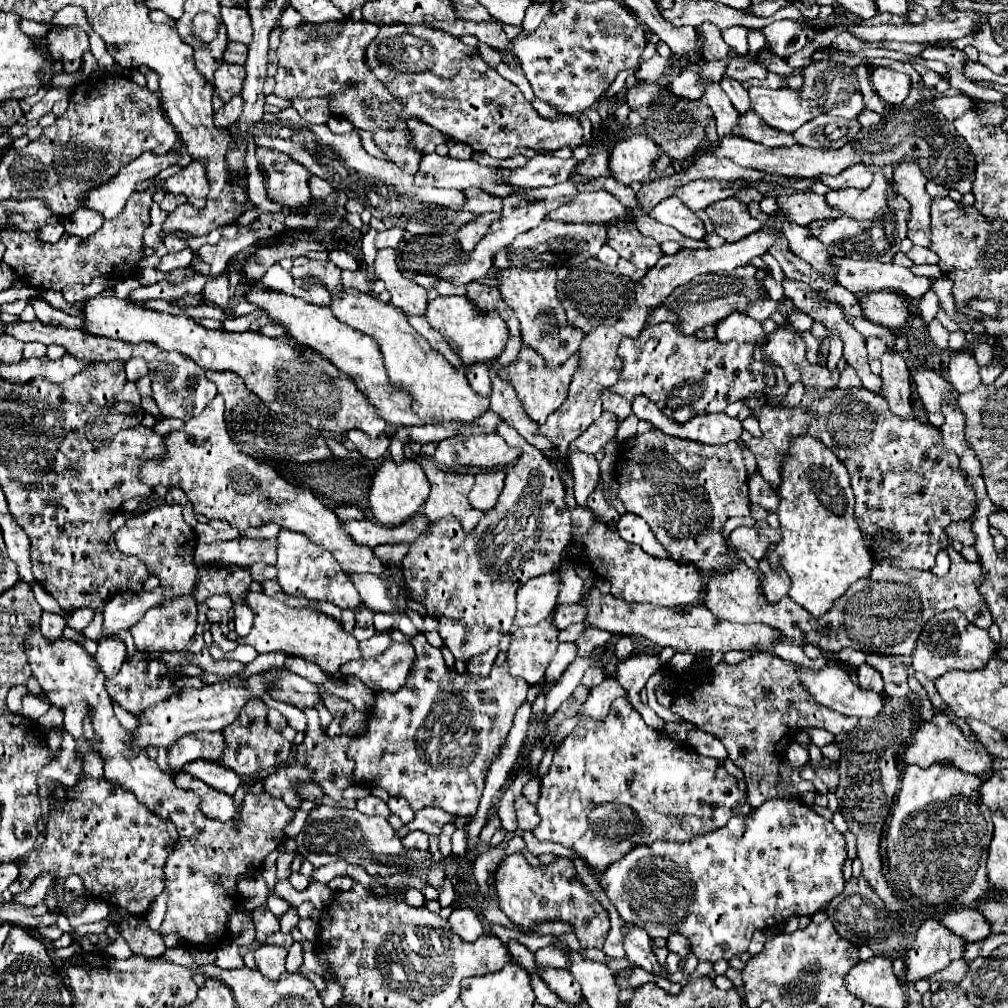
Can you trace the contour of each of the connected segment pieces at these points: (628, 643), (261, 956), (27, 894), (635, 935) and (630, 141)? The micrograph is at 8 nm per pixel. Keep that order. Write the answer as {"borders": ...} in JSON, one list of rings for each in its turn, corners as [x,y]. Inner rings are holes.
{"borders":[[[[624,635],[624,637],[620,637],[620,639],[616,641],[616,645],[614,645],[614,655],[616,655],[618,661],[626,661],[626,659],[632,655],[632,649],[634,649],[632,639]]],[[[264,945],[254,953],[256,967],[262,975],[268,979],[278,979],[284,973],[284,961],[286,961],[286,949],[284,947],[274,947],[274,945]]],[[[46,873],[46,875],[40,875],[40,877],[30,885],[28,891],[24,891],[22,895],[14,895],[12,899],[18,901],[18,903],[22,903],[22,905],[26,905],[26,907],[34,907],[34,905],[42,903],[42,899],[46,897],[46,891],[48,891],[50,887],[52,887],[52,875]]],[[[632,927],[630,935],[624,937],[624,951],[632,963],[636,963],[638,967],[642,967],[654,975],[666,977],[670,983],[680,983],[683,980],[683,969],[671,974],[666,971],[664,965],[658,963],[654,951],[652,951],[652,945],[650,945],[650,937],[640,927]]],[[[632,135],[624,143],[616,143],[610,151],[610,177],[622,185],[644,181],[654,167],[660,151],[658,145],[644,135]]]]}

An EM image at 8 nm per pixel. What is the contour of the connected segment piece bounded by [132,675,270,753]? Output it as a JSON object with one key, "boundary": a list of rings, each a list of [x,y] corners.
{"boundary":[[[252,675],[248,681],[248,687],[242,687],[242,679],[230,679],[224,683],[214,683],[206,685],[204,689],[184,689],[182,693],[174,695],[168,701],[162,701],[138,715],[138,727],[132,733],[132,751],[144,751],[148,747],[164,747],[168,749],[174,739],[180,739],[182,735],[188,733],[198,733],[198,731],[222,731],[226,725],[238,717],[240,709],[244,703],[252,697],[262,697],[270,693],[266,689],[266,681],[260,675]]]}

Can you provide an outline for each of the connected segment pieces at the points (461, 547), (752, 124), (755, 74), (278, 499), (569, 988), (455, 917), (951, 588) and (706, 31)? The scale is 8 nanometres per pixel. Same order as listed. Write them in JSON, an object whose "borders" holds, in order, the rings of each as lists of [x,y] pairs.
{"borders":[[[[500,423],[498,433],[506,443],[518,447],[522,455],[518,463],[506,473],[504,489],[496,505],[484,513],[472,531],[464,531],[460,521],[454,517],[434,521],[430,529],[420,535],[414,545],[410,545],[406,559],[402,559],[402,571],[412,599],[424,603],[426,613],[440,621],[438,633],[444,645],[452,651],[454,659],[464,663],[470,657],[488,651],[492,645],[498,645],[502,635],[510,633],[514,623],[514,595],[518,587],[528,579],[556,571],[562,563],[562,551],[570,543],[570,511],[562,501],[558,469],[542,451],[524,441],[510,425]]],[[[754,111],[740,115],[742,119],[742,137],[762,143],[766,147],[792,147],[798,145],[796,139],[790,133],[778,131],[774,127],[770,127],[768,123],[764,123],[764,119],[760,115],[754,115]]],[[[732,61],[728,71],[726,71],[732,79],[736,81],[748,81],[748,79],[760,79],[764,81],[768,75],[768,69],[760,63],[744,63],[744,61]]],[[[216,395],[198,417],[186,421],[180,429],[166,433],[164,445],[166,451],[162,457],[150,459],[140,467],[140,483],[148,487],[180,487],[196,513],[204,513],[208,519],[226,521],[236,527],[240,535],[250,527],[260,527],[264,521],[272,521],[284,529],[304,533],[312,543],[328,549],[346,575],[382,575],[384,565],[380,559],[368,547],[354,547],[354,543],[342,535],[338,517],[326,509],[312,491],[286,483],[274,467],[246,457],[238,449],[228,435],[222,395]]],[[[542,967],[540,977],[550,987],[550,991],[560,997],[560,1001],[574,1005],[574,1007],[580,1007],[580,1003],[584,1001],[582,991],[580,991],[580,987],[578,987],[578,983],[576,983],[576,979],[572,977],[570,971]]],[[[454,909],[448,923],[452,931],[464,941],[476,941],[484,933],[482,923],[472,909]]],[[[948,547],[948,553],[952,567],[946,577],[936,577],[932,571],[894,571],[890,563],[876,563],[872,573],[866,579],[856,581],[822,617],[812,617],[790,597],[784,597],[780,605],[766,603],[766,599],[758,595],[758,575],[744,561],[734,563],[724,573],[706,577],[704,605],[714,611],[716,617],[732,623],[770,625],[794,639],[798,645],[812,643],[822,651],[834,653],[850,647],[890,659],[906,657],[914,651],[922,627],[942,611],[958,609],[980,629],[988,629],[994,623],[988,603],[980,595],[980,583],[986,579],[986,571],[976,563],[968,563],[952,547]]],[[[709,21],[704,22],[698,34],[703,38],[704,57],[706,59],[726,59],[730,47],[724,43],[721,31]]]]}

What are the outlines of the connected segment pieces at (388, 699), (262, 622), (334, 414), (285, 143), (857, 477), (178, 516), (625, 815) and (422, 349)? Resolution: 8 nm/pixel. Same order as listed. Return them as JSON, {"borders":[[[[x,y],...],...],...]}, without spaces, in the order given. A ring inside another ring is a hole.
{"borders":[[[[416,637],[412,639],[412,645],[418,655],[410,669],[408,683],[395,693],[378,693],[374,709],[368,711],[366,733],[354,735],[350,741],[346,755],[356,763],[354,783],[384,787],[392,797],[404,797],[414,811],[430,805],[440,807],[450,815],[470,817],[476,813],[490,763],[512,729],[514,713],[526,701],[528,683],[510,675],[510,669],[504,663],[500,667],[494,665],[488,677],[466,673],[466,687],[460,687],[460,675],[444,665],[442,655],[422,655],[422,645],[426,645],[426,639]]],[[[264,593],[246,595],[246,603],[254,611],[254,625],[252,625],[252,631],[248,633],[248,637],[240,637],[240,643],[252,645],[258,653],[284,651],[288,655],[302,657],[310,663],[316,663],[338,685],[346,683],[346,675],[340,671],[340,667],[348,661],[362,659],[360,645],[354,639],[354,635],[346,633],[342,629],[342,625],[326,613],[312,611],[312,609],[288,607],[282,601],[268,597]]],[[[116,297],[88,299],[84,301],[82,313],[82,329],[90,335],[128,343],[158,343],[164,351],[180,351],[194,359],[206,371],[234,371],[242,377],[246,389],[256,393],[270,411],[290,417],[296,423],[306,423],[318,431],[332,431],[334,435],[360,429],[370,437],[378,437],[386,427],[386,421],[376,413],[374,405],[358,391],[350,377],[332,377],[332,365],[324,365],[320,359],[310,359],[308,363],[306,355],[290,337],[274,339],[252,331],[228,333],[222,329],[206,329],[190,317],[152,311]]],[[[284,109],[280,113],[264,113],[264,119],[252,125],[250,133],[256,147],[266,147],[290,155],[290,159],[304,165],[312,175],[326,179],[334,189],[362,203],[364,209],[370,211],[372,217],[382,219],[386,227],[400,227],[412,235],[424,235],[430,229],[434,229],[434,233],[440,233],[442,227],[442,233],[454,235],[462,223],[476,219],[476,213],[466,213],[460,209],[464,203],[464,193],[456,189],[436,189],[422,185],[416,187],[412,183],[412,177],[402,173],[398,165],[366,153],[358,133],[354,131],[336,135],[328,129],[328,125],[302,123],[302,117],[296,109]],[[440,219],[446,225],[432,225],[440,223]]],[[[772,367],[776,375],[776,385],[767,387],[762,393],[750,395],[742,399],[748,407],[752,407],[752,415],[758,419],[762,437],[754,439],[748,433],[744,433],[744,441],[750,447],[750,451],[758,459],[758,469],[766,483],[776,491],[780,487],[780,471],[782,471],[782,459],[788,453],[784,453],[784,447],[788,447],[796,437],[800,435],[812,435],[814,439],[822,441],[832,453],[846,465],[852,481],[852,491],[856,497],[856,507],[854,507],[854,517],[858,521],[858,527],[862,535],[874,537],[876,531],[886,531],[892,535],[894,541],[900,543],[900,547],[870,547],[874,553],[876,561],[888,559],[892,567],[898,569],[932,569],[934,567],[934,557],[938,551],[948,545],[948,535],[946,527],[952,521],[966,521],[974,515],[976,511],[976,493],[974,487],[966,483],[966,473],[960,469],[958,455],[954,451],[948,451],[942,443],[940,429],[934,425],[928,425],[926,421],[918,419],[904,419],[898,417],[890,411],[888,403],[884,397],[866,391],[866,389],[820,389],[820,387],[810,387],[804,393],[804,399],[790,409],[783,409],[780,401],[783,399],[790,384],[786,381],[784,373],[780,367]]],[[[160,505],[160,507],[154,507],[146,513],[140,513],[140,515],[132,515],[126,519],[124,527],[120,527],[114,535],[116,539],[116,545],[118,545],[118,551],[124,553],[124,555],[134,555],[138,557],[146,567],[148,567],[148,573],[158,577],[160,579],[160,585],[166,587],[166,589],[172,589],[176,595],[188,595],[192,589],[194,589],[194,583],[196,583],[196,565],[194,565],[194,547],[196,547],[196,535],[192,531],[190,525],[184,523],[182,519],[182,507],[178,505]]],[[[616,699],[610,707],[610,713],[604,721],[592,721],[592,719],[582,719],[578,723],[578,727],[564,739],[564,745],[556,751],[554,759],[552,759],[552,767],[550,773],[546,777],[542,777],[542,795],[536,803],[536,813],[540,815],[540,823],[532,829],[532,835],[538,841],[552,841],[552,843],[560,843],[568,849],[574,849],[582,859],[588,861],[588,865],[592,865],[598,871],[608,869],[612,863],[616,863],[618,859],[622,859],[624,855],[628,855],[634,847],[638,845],[652,845],[654,841],[662,839],[662,841],[674,841],[674,843],[688,843],[698,835],[706,835],[710,831],[716,831],[720,827],[724,827],[734,813],[736,815],[748,815],[752,811],[752,807],[748,809],[748,799],[746,799],[746,791],[742,791],[738,787],[738,781],[726,773],[724,769],[724,761],[718,761],[714,757],[702,757],[700,753],[692,751],[686,743],[674,743],[664,731],[652,729],[648,727],[640,713],[632,707],[632,703],[628,699]]],[[[346,289],[342,295],[332,295],[332,313],[342,323],[376,339],[390,381],[414,397],[414,413],[424,423],[470,423],[490,409],[490,399],[480,397],[470,387],[462,369],[454,369],[438,351],[432,351],[430,343],[408,325],[404,313],[394,305],[382,303],[380,299],[368,293],[360,293],[358,289]]]]}

